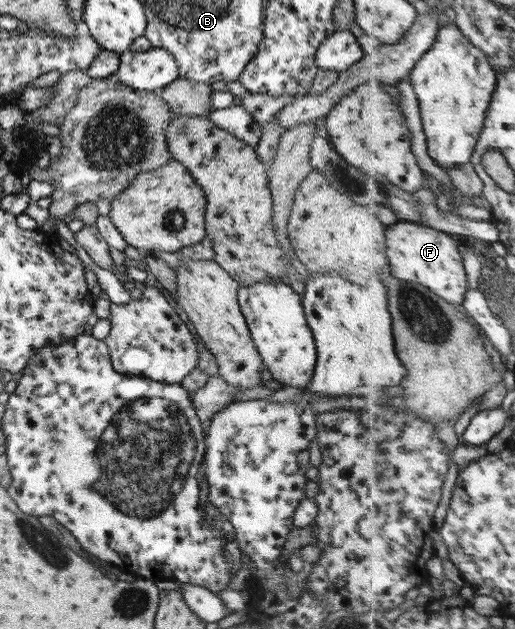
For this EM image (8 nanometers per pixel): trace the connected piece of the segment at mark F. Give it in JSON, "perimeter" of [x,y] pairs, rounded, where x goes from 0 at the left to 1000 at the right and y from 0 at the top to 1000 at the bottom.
{"perimeter":[[[777,351],[755,359],[753,407],[761,415],[765,439],[781,445],[816,448],[816,455],[835,458],[850,471],[878,483],[893,485],[905,477],[909,464],[909,436],[901,423],[899,405],[889,391],[891,378],[845,362],[816,359],[804,353]]]}

